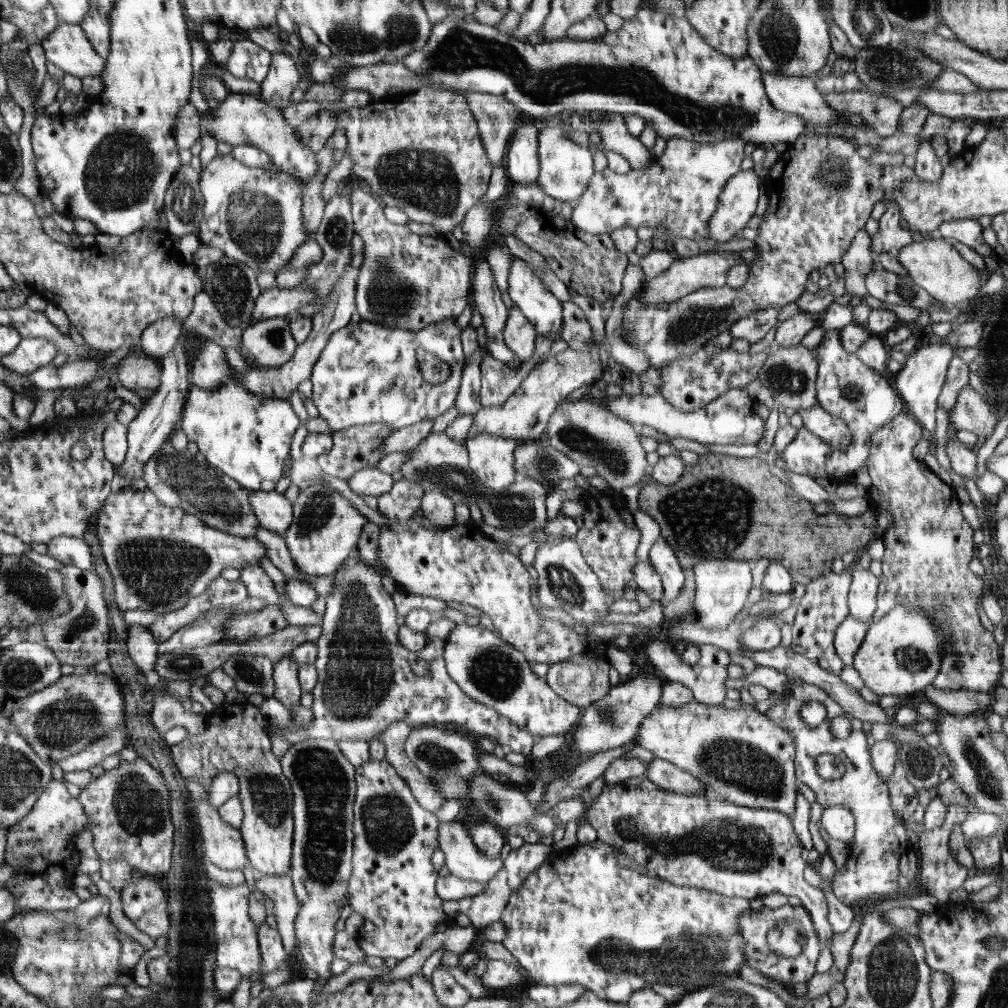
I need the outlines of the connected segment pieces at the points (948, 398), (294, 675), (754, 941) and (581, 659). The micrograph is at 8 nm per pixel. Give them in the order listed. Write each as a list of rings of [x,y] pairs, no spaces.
[[[957,356],[952,357],[948,363],[947,375],[937,398],[938,407],[943,407],[948,414],[955,407],[958,393],[968,384],[968,365]]]
[[[288,653],[273,665],[274,697],[290,711],[293,706],[301,705],[298,670],[299,666],[291,660]]]
[[[782,906],[770,909],[763,907],[759,911],[745,910],[737,918],[737,933],[742,938],[740,949],[750,966],[770,980],[784,985],[796,982],[807,983],[816,973],[816,962],[820,956],[818,933],[811,916],[802,906]]]
[[[575,655],[550,665],[547,684],[568,703],[586,708],[610,691],[609,664],[588,655]]]

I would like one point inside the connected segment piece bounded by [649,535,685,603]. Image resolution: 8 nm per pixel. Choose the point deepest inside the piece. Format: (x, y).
(663, 557)

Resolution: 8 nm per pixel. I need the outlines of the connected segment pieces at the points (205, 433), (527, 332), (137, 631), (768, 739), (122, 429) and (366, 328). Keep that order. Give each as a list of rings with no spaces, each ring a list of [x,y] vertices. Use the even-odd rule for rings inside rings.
[[[229,378],[225,384],[222,386],[215,386],[215,388],[200,388],[192,384],[189,387],[183,406],[181,419],[182,432],[186,433],[190,442],[197,444],[199,453],[208,459],[214,467],[218,467],[224,474],[230,475],[230,478],[233,478],[236,482],[241,483],[243,487],[252,491],[276,490],[277,484],[279,483],[278,480],[280,480],[280,476],[282,476],[282,472],[284,472],[284,460],[286,460],[286,456],[288,456],[288,452],[290,452],[290,440],[292,440],[292,436],[294,436],[294,432],[296,432],[296,428],[298,428],[298,424],[300,424],[300,420],[298,420],[298,416],[294,414],[292,405],[288,400],[282,400],[281,398],[266,398],[261,394],[252,394],[249,390],[245,389],[245,386],[239,384],[239,379],[236,378]]]
[[[515,304],[509,310],[509,320],[501,333],[501,338],[521,361],[530,360],[534,356],[537,330]]]
[[[138,624],[129,626],[128,630],[127,646],[130,657],[144,675],[153,672],[157,662],[158,644],[154,641],[152,633]]]
[[[695,700],[678,707],[660,704],[641,722],[634,741],[655,757],[670,762],[697,778],[712,799],[719,797],[738,806],[782,811],[792,818],[797,795],[794,764],[796,745],[793,736],[786,727],[750,705],[726,709],[723,706],[700,704]]]
[[[110,410],[101,417],[106,423],[104,434],[105,457],[114,465],[121,465],[127,455],[127,426],[117,420],[117,411]]]
[[[444,318],[433,322],[419,330],[412,332],[405,328],[382,326],[374,322],[360,320],[358,323],[350,322],[344,328],[337,330],[329,338],[324,349],[320,353],[319,360],[313,365],[311,382],[313,386],[312,402],[316,405],[319,417],[328,421],[330,432],[350,429],[352,426],[375,425],[383,423],[393,430],[402,429],[421,421],[432,421],[447,410],[452,408],[454,400],[457,400],[458,386],[461,386],[462,370],[464,368],[464,355],[460,342],[460,328],[454,324],[456,318]],[[416,348],[424,348],[433,352],[436,358],[446,362],[450,367],[450,375],[440,384],[430,384],[424,381],[420,375]]]

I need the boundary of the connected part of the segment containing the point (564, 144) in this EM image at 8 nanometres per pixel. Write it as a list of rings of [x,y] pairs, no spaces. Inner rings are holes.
[[[554,124],[540,129],[538,160],[541,173],[536,183],[556,200],[576,202],[586,192],[592,179],[592,152],[586,146],[570,140],[567,133],[561,126]]]

